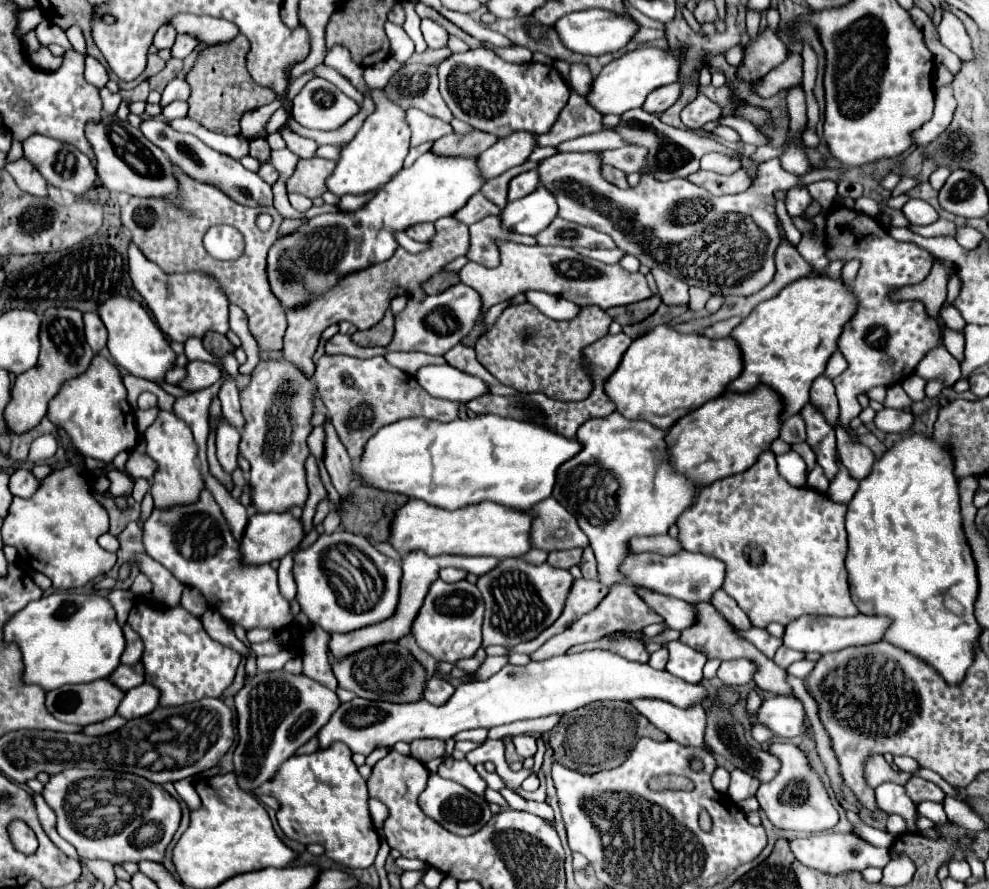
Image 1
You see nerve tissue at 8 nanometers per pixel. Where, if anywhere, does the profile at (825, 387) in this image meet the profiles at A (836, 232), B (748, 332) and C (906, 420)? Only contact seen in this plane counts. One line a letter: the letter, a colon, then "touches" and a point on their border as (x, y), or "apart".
A: touches (837, 401)
B: touches (812, 384)
C: apart

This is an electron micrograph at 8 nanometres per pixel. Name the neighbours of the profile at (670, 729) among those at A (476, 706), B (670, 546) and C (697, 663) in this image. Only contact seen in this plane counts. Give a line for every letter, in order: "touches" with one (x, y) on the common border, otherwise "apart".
A: touches (667, 702)
B: apart
C: apart

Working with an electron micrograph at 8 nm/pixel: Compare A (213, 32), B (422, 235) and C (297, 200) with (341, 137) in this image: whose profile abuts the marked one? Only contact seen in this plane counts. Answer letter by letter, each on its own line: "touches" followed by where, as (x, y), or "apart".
A: apart
B: apart
C: apart

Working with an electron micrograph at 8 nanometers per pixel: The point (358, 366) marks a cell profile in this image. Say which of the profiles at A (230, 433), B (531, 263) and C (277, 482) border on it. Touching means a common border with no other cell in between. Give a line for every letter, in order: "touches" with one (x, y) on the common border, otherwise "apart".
A: apart
B: apart
C: touches (315, 386)

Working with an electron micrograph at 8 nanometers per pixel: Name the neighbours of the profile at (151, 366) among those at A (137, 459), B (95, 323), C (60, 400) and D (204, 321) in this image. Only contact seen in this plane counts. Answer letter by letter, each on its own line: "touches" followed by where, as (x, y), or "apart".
A: apart
B: touches (106, 328)
C: touches (114, 363)
D: touches (153, 319)

